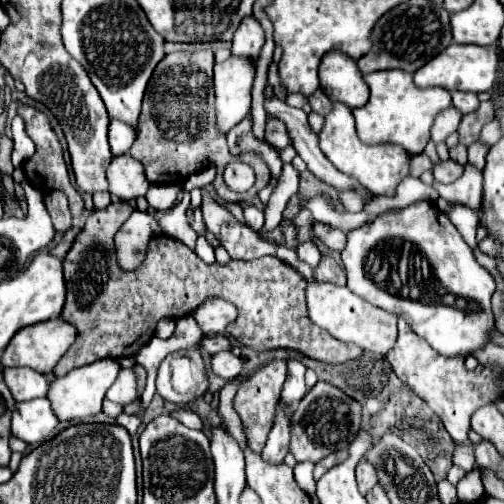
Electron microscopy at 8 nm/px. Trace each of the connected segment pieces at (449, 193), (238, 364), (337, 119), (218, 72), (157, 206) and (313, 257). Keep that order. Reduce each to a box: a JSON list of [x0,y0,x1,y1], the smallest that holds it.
[[435,164,483,212],[211,350,243,380],[319,104,411,196],[215,56,257,134],[145,184,181,212],[297,240,321,268]]

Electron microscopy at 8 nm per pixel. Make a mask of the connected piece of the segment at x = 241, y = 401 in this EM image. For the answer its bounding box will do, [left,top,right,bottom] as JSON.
[233,360,287,452]

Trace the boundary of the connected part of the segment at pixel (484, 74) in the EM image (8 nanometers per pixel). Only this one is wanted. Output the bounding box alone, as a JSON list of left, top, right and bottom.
[413,44,497,92]

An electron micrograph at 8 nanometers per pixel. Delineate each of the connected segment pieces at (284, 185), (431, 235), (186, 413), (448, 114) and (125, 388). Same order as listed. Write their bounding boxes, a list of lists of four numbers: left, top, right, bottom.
[[257,164,299,236],[341,202,495,358],[171,408,201,428],[431,106,463,142],[107,368,137,404]]

